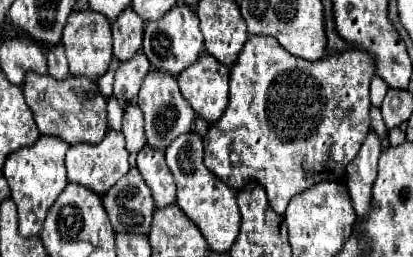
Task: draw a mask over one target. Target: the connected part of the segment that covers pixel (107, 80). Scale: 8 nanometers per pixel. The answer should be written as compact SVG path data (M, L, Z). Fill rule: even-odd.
M108 70L100 80L98 80L98 90L104 98L110 98L112 96L112 82L114 82L114 72Z

